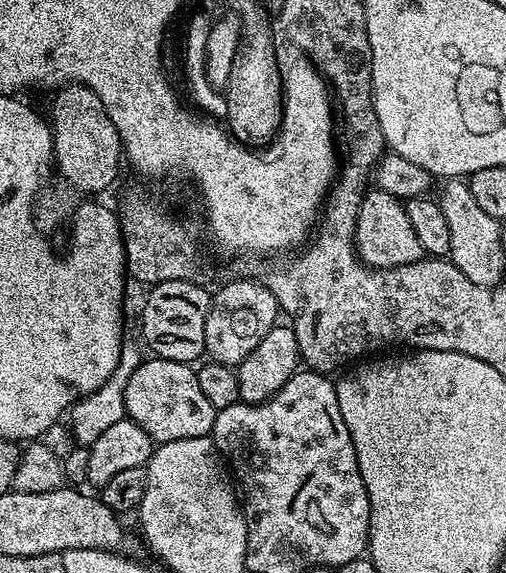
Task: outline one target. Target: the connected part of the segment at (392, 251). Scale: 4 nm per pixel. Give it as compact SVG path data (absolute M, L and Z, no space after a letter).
M370 188L365 191L363 204L359 204L359 216L355 224L355 244L357 256L367 266L380 270L394 270L396 266L412 266L414 262L426 257L425 249L419 244L407 220L402 199L387 192Z

